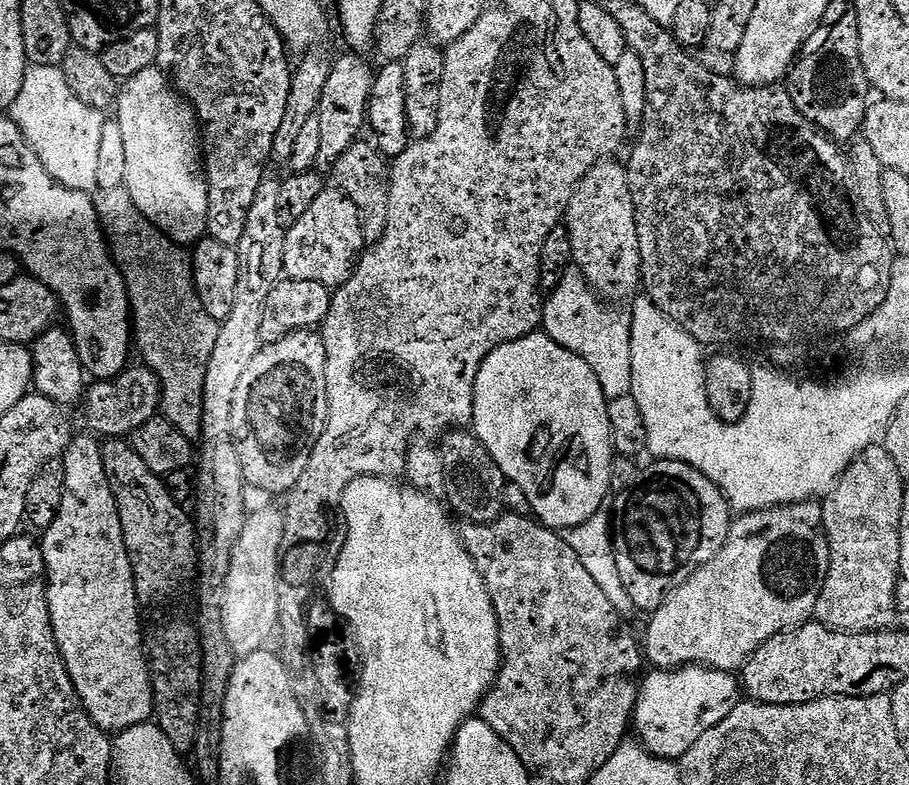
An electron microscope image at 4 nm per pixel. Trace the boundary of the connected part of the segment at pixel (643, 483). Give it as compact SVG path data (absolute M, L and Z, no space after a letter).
M656 460L652 462L649 468L642 469L629 482L628 488L621 490L620 497L616 500L616 505L611 505L610 508L612 553L614 554L614 562L618 566L618 574L622 574L622 586L626 586L626 594L630 594L630 602L637 613L645 612L645 614L651 614L659 610L662 602L666 602L666 598L673 590L678 586L682 586L682 582L686 582L686 578L693 576L704 563L716 557L718 550L724 544L724 539L728 536L730 527L728 503L729 501L720 493L715 480L707 480L698 470L694 470L690 465L683 464L677 460Z

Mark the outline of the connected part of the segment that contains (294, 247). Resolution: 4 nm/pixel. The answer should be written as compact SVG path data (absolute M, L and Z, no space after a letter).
M322 191L318 198L314 198L310 210L306 210L306 214L302 214L302 218L287 229L284 237L284 276L289 280L318 282L325 289L335 290L352 277L365 248L360 211L354 202L350 202L342 191Z

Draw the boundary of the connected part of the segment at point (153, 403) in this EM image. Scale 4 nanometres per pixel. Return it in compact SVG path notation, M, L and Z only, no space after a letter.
M147 366L125 367L119 376L111 380L97 380L83 397L84 412L93 433L100 438L124 438L146 422L157 419L160 407L160 382L156 373Z

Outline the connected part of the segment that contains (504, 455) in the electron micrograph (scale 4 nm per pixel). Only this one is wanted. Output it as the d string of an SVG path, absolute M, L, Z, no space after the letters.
M542 330L531 332L522 338L500 344L489 353L476 369L474 383L472 385L472 429L474 436L479 439L482 447L488 452L488 456L501 470L507 481L520 490L529 508L534 512L535 519L551 528L552 531L566 532L587 521L604 504L604 496L610 484L610 472L612 470L611 458L614 458L612 450L612 435L609 430L607 397L601 388L589 364L572 351L566 350L560 344L554 342L548 334Z

